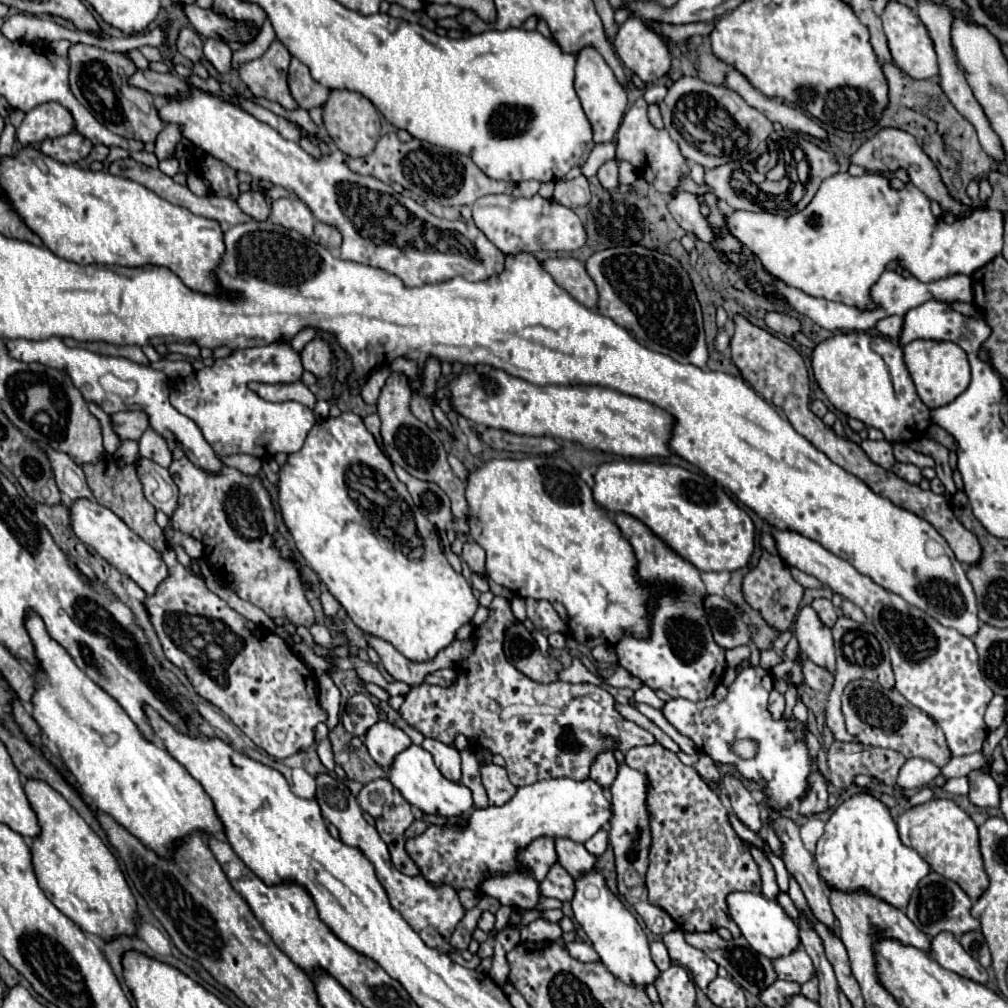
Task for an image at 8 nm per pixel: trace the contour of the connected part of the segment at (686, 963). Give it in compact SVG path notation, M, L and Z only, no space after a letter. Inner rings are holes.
M674 929L664 935L664 945L668 949L668 955L672 961L680 963L684 969L690 971L694 983L706 991L708 983L718 977L718 965L700 949L692 947L680 929Z

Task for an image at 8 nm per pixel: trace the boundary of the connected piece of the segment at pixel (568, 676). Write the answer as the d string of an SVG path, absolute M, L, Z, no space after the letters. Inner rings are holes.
M572 659L572 665L560 671L560 679L566 683L596 683L600 685L600 679L596 675L592 675L580 659Z

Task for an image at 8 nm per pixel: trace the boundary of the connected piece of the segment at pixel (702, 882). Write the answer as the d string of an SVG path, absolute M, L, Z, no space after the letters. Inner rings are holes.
M660 743L630 749L626 753L626 763L628 767L646 773L650 779L648 809L652 813L652 847L650 847L650 867L646 873L646 887L650 891L648 901L664 909L686 933L694 931L708 933L726 927L732 933L732 937L738 937L740 929L728 913L726 897L734 891L762 893L762 877L750 849L732 829L728 821L728 811L722 805L720 797L694 771L694 767L684 765L676 757L676 753L664 749Z

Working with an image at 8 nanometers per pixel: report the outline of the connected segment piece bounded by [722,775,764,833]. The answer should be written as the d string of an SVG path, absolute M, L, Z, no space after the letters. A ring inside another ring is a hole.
M726 775L724 781L722 781L722 785L724 785L726 795L730 797L732 811L736 813L736 817L748 829L752 829L754 833L760 833L762 827L764 827L764 821L762 821L760 805L756 803L756 799L748 793L748 789L744 789L744 785L740 783L740 779L736 779L732 775Z

